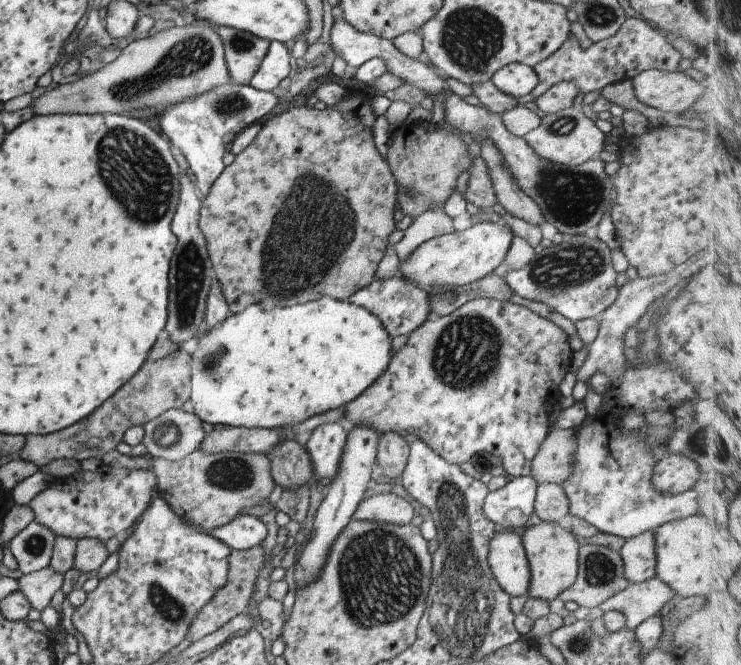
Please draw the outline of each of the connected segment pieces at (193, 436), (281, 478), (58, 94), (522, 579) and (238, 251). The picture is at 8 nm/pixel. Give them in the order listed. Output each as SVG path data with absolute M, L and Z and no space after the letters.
M183 408L167 410L149 420L143 427L143 444L150 456L171 461L180 460L187 454L200 450L205 437L201 418Z
M292 436L280 441L266 456L271 462L272 478L282 488L302 486L309 477L313 477L307 450L293 440Z
M173 26L147 38L134 40L112 63L84 78L48 90L31 103L36 115L129 114L136 108L164 110L172 103L232 83L225 48L216 27Z
M502 532L491 538L487 559L504 592L512 596L527 596L531 570L523 547L521 532Z
M350 91L344 99L335 105L319 111L312 107L292 108L288 112L272 116L261 126L254 142L236 156L234 162L225 167L222 174L212 183L208 194L202 199L199 227L206 241L206 248L213 266L217 284L228 303L231 314L237 315L249 306L262 303L270 311L273 308L301 305L320 297L330 297L337 301L348 301L360 289L375 280L376 268L388 244L388 236L394 232L394 211L398 208L397 180L390 165L385 162L374 145L372 126L376 117L371 111L370 92Z

